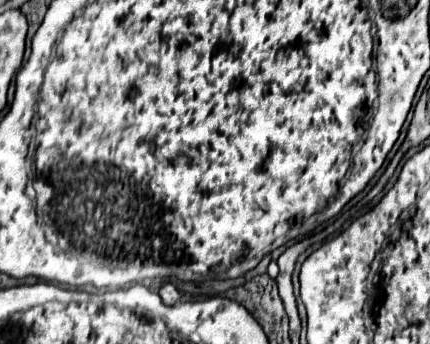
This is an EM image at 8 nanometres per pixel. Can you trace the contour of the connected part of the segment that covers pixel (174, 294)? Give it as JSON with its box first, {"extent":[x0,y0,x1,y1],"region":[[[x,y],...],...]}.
{"extent":[160,284,180,306],"region":[[[164,284],[162,288],[160,288],[160,298],[162,298],[162,302],[164,304],[168,304],[168,306],[172,306],[172,304],[176,304],[178,300],[180,300],[180,292],[172,286],[172,284]]]}

